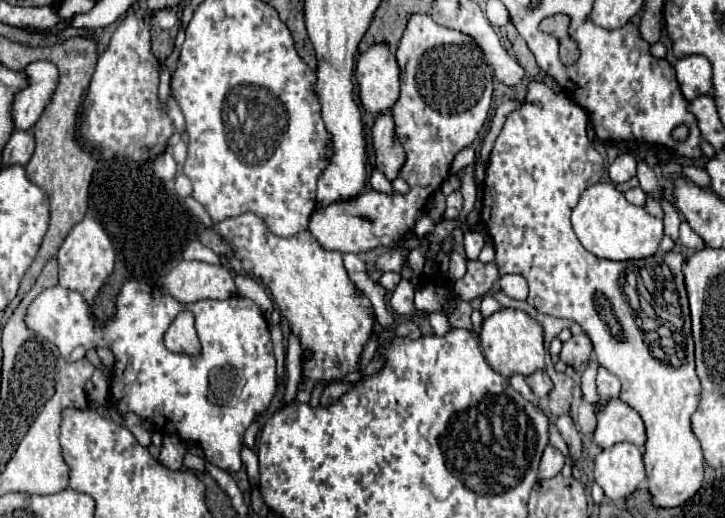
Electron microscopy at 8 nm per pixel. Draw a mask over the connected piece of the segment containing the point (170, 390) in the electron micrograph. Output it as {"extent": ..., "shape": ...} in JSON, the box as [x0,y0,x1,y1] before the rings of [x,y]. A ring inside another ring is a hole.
{"extent":[26,280,278,474],"shape":[[[128,280],[116,296],[116,314],[100,324],[78,292],[52,286],[40,292],[28,306],[26,326],[44,340],[54,342],[66,362],[84,358],[92,348],[112,350],[116,364],[110,394],[116,412],[120,416],[138,414],[142,420],[150,420],[160,434],[176,434],[186,444],[204,446],[206,460],[230,474],[242,468],[240,450],[246,428],[254,418],[266,414],[278,388],[268,324],[260,308],[240,294],[228,300],[182,304],[158,286]],[[180,310],[194,310],[196,332],[202,344],[200,354],[174,354],[162,342],[162,330],[168,330]],[[228,398],[238,398],[238,402],[224,406]]]}

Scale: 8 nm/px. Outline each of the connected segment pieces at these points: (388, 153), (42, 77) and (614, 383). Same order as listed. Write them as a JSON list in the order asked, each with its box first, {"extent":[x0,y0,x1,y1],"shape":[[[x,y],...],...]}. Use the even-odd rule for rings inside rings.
[{"extent":[372,112,406,180],"shape":[[[384,112],[376,118],[372,126],[372,138],[374,138],[378,170],[382,170],[388,180],[398,178],[406,162],[406,152],[402,144],[398,142],[398,136],[394,132],[394,120],[390,112]]]},{"extent":[12,60,60,130],"shape":[[[48,60],[28,64],[26,74],[30,78],[30,86],[16,94],[16,100],[12,106],[14,128],[20,128],[20,130],[34,128],[44,108],[50,104],[60,78],[58,66]]]},{"extent":[596,366,620,400],"shape":[[[604,366],[598,368],[596,384],[598,384],[598,394],[600,394],[602,400],[618,398],[618,394],[620,394],[620,380],[614,374],[610,374]]]}]

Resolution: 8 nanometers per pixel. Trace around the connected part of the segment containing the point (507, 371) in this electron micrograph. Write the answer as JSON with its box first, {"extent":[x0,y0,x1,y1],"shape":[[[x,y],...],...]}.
{"extent":[480,308,544,376],"shape":[[[502,308],[494,312],[492,316],[484,318],[482,330],[480,330],[480,348],[484,352],[484,358],[488,364],[502,376],[512,376],[512,374],[522,374],[528,376],[536,370],[544,368],[544,330],[542,326],[524,310],[512,310],[512,308]]]}

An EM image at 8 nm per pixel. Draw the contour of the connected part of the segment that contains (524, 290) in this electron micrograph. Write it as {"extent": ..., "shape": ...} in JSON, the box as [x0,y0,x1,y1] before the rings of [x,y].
{"extent":[500,274,528,300],"shape":[[[508,274],[508,276],[502,276],[500,278],[500,288],[504,290],[506,296],[510,298],[516,298],[516,300],[526,300],[528,296],[528,284],[522,276],[518,274]]]}

